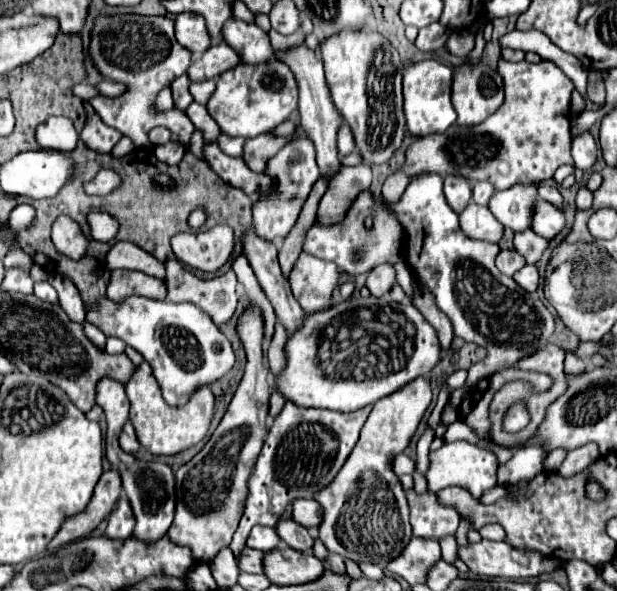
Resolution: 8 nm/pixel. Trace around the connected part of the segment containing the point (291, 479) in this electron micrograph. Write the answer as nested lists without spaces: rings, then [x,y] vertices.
[[[285,403],[283,411],[275,417],[263,451],[257,459],[255,471],[248,480],[248,495],[245,513],[233,535],[231,549],[235,555],[245,547],[245,539],[253,525],[273,527],[283,513],[283,509],[299,497],[311,499],[313,493],[323,489],[333,481],[333,477],[343,467],[347,455],[359,439],[359,431],[367,421],[371,407],[363,407],[351,413],[327,411],[327,409],[301,409],[293,403]]]

